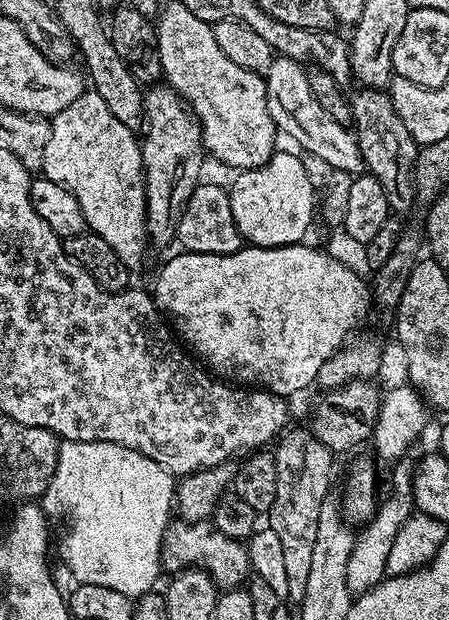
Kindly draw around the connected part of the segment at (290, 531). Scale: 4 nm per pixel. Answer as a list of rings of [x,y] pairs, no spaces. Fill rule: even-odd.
[[[310,431],[290,433],[282,436],[273,449],[277,463],[277,496],[273,499],[273,507],[266,514],[265,521],[271,524],[271,529],[279,540],[277,552],[285,563],[289,598],[298,603],[305,595],[305,583],[313,564],[313,547],[317,543],[317,523],[321,519],[321,507],[329,497],[327,488],[331,485],[333,454]]]

